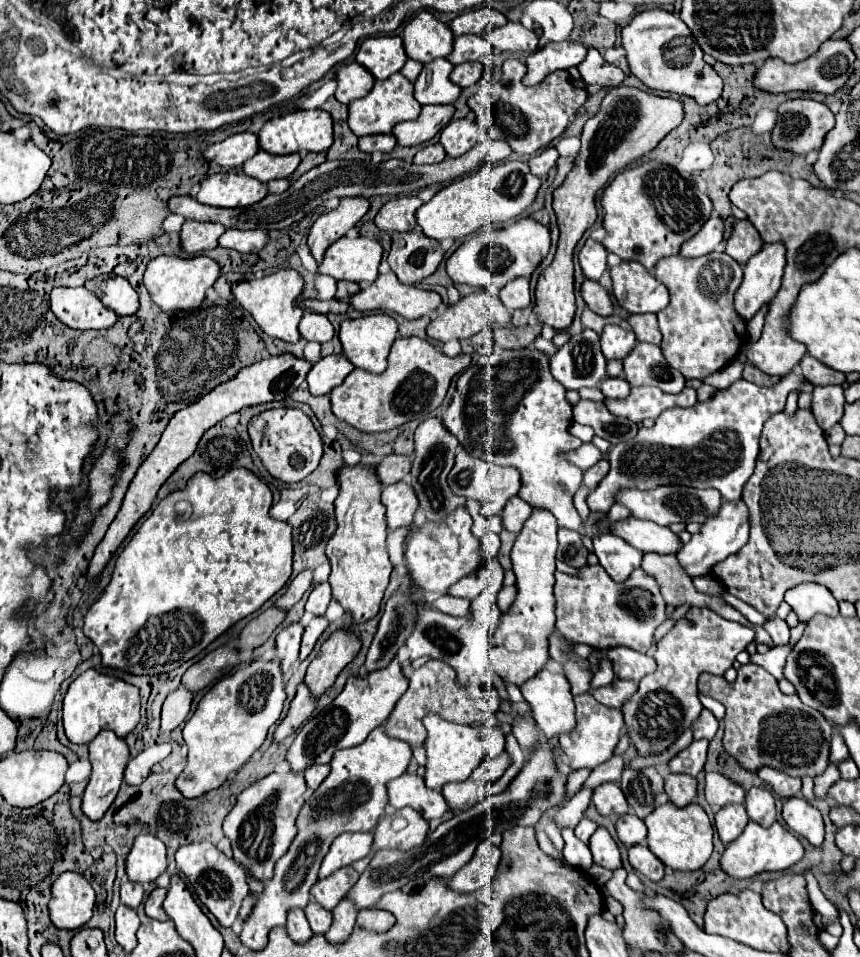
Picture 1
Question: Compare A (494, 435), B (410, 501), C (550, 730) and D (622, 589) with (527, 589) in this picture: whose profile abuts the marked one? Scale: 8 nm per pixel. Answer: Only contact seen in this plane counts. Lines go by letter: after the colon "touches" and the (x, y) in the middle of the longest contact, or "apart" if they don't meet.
A: touches (549, 511)
B: apart
C: touches (534, 675)
D: touches (554, 600)

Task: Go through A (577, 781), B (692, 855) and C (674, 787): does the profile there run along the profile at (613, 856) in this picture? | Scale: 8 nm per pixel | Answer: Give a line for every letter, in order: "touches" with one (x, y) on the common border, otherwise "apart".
A: apart
B: apart
C: apart

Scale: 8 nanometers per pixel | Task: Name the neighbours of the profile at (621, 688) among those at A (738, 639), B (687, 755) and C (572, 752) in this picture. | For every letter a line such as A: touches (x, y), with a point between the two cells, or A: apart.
A: touches (630, 697)
B: apart
C: touches (602, 703)

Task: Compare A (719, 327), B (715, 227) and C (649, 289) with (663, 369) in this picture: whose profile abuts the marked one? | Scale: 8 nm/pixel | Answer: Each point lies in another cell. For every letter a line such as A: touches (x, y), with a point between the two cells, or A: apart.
A: touches (669, 363)
B: apart
C: apart

